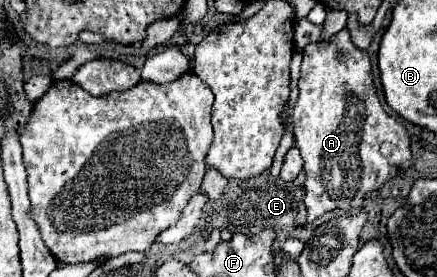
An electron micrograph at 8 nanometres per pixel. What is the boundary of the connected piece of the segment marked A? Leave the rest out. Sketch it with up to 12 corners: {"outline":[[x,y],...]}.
{"outline":[[349,32],[303,50],[307,222],[411,166]]}

